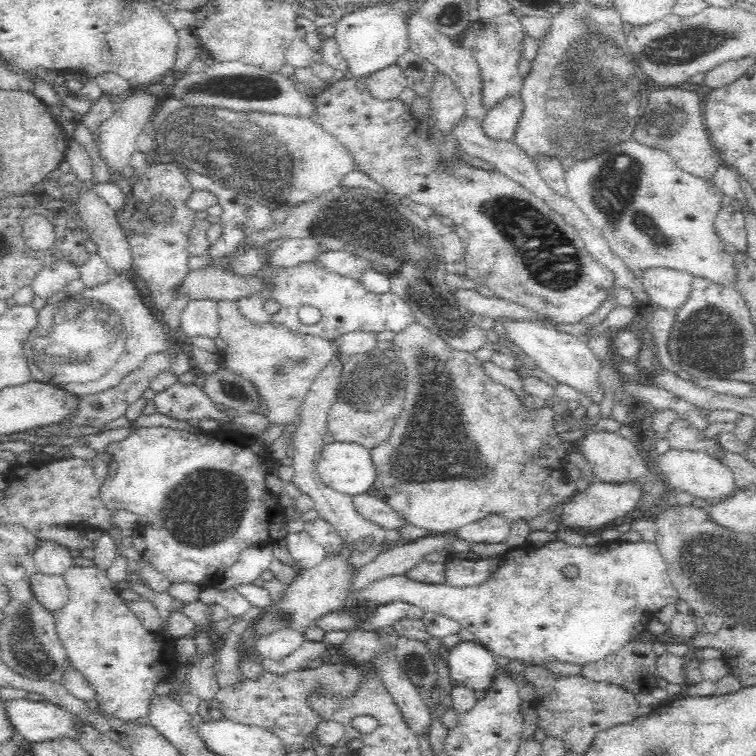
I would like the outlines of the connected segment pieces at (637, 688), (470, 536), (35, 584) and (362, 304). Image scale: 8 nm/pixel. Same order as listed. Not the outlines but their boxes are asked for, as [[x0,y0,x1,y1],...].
[[581,640,660,692],[453,515,510,546],[31,570,69,611],[220,239,416,344]]

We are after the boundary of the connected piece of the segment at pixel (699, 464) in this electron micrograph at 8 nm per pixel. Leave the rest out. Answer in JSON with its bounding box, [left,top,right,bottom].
[658,449,741,504]

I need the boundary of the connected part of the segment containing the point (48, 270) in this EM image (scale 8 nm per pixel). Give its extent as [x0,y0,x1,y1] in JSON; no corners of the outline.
[31,260,80,298]

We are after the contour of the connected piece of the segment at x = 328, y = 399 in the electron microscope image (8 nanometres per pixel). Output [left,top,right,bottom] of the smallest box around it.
[292,357,402,543]

